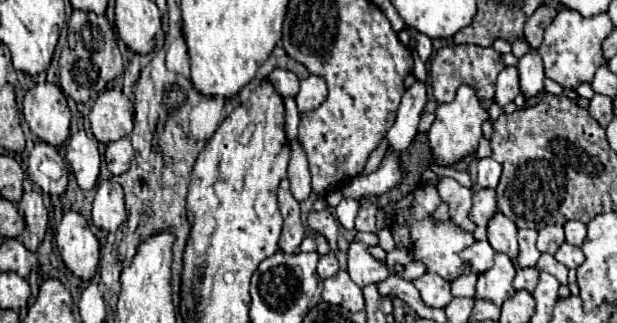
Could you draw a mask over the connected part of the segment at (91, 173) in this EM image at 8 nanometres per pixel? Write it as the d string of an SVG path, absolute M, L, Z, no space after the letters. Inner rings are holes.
M84 129L74 133L66 147L66 159L82 189L92 189L100 171L100 151Z

